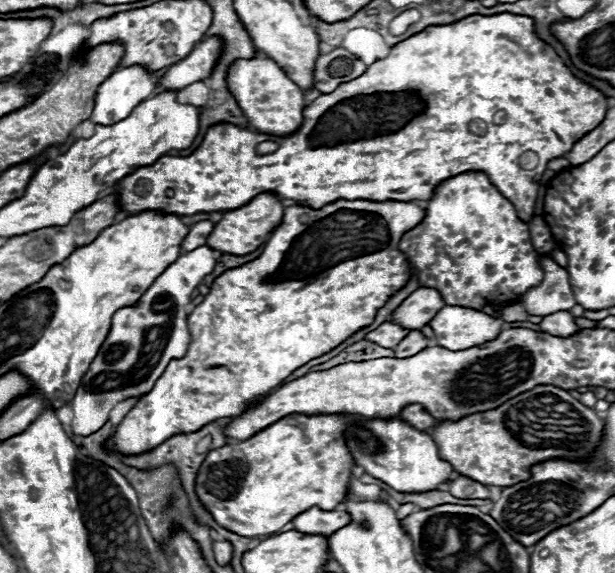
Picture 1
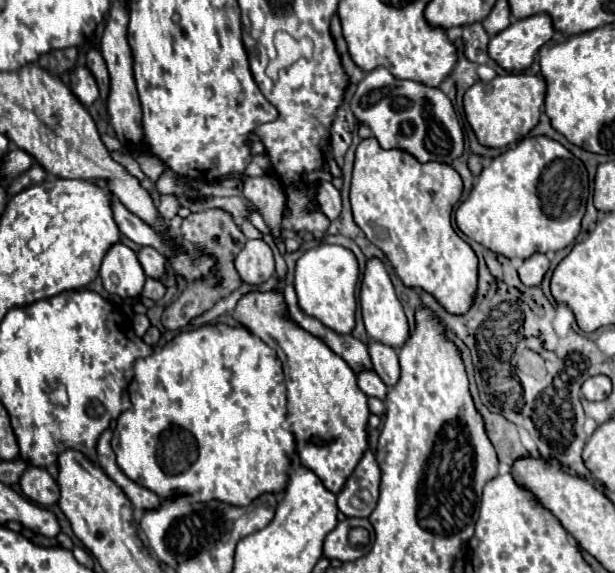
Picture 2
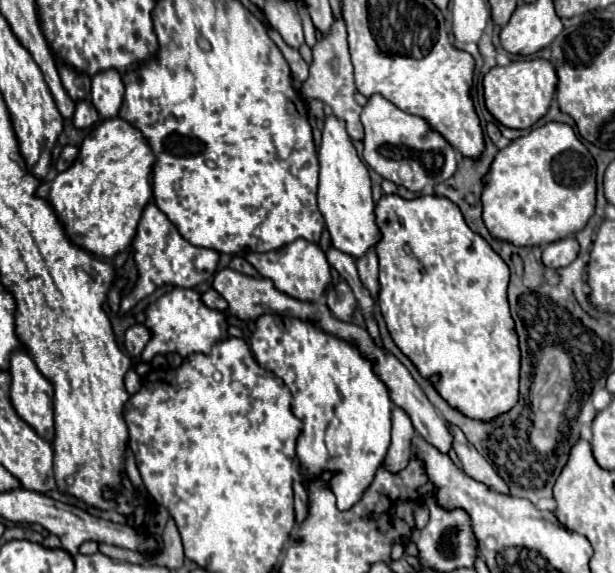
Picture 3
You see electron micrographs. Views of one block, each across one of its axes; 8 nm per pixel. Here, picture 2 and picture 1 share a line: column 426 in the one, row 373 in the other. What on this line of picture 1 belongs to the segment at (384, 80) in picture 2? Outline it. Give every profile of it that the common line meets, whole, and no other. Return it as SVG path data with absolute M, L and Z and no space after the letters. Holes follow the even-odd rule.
M200 246L192 252L184 252L154 280L154 284L134 306L120 308L114 314L110 334L74 394L74 418L70 424L72 434L90 436L98 432L108 422L108 414L118 402L150 392L166 370L168 362L186 354L190 342L186 324L190 296L202 278L214 272L214 266L216 252L210 246Z

